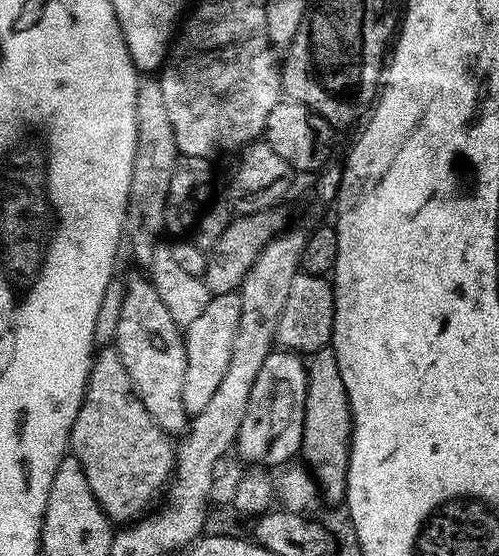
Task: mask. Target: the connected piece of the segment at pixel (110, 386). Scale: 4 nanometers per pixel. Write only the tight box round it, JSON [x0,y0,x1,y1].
[69,349,176,523]

